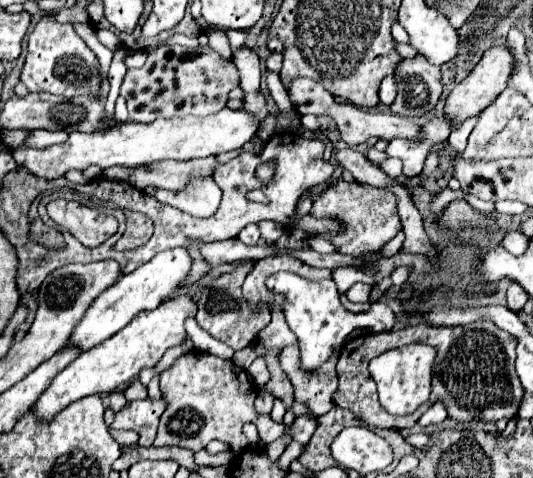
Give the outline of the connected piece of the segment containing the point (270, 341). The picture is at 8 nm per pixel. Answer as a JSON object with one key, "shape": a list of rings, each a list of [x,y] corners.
{"shape":[[[280,306],[272,307],[271,317],[270,324],[258,334],[258,344],[264,348],[284,348],[296,344],[296,336],[290,332]]]}

